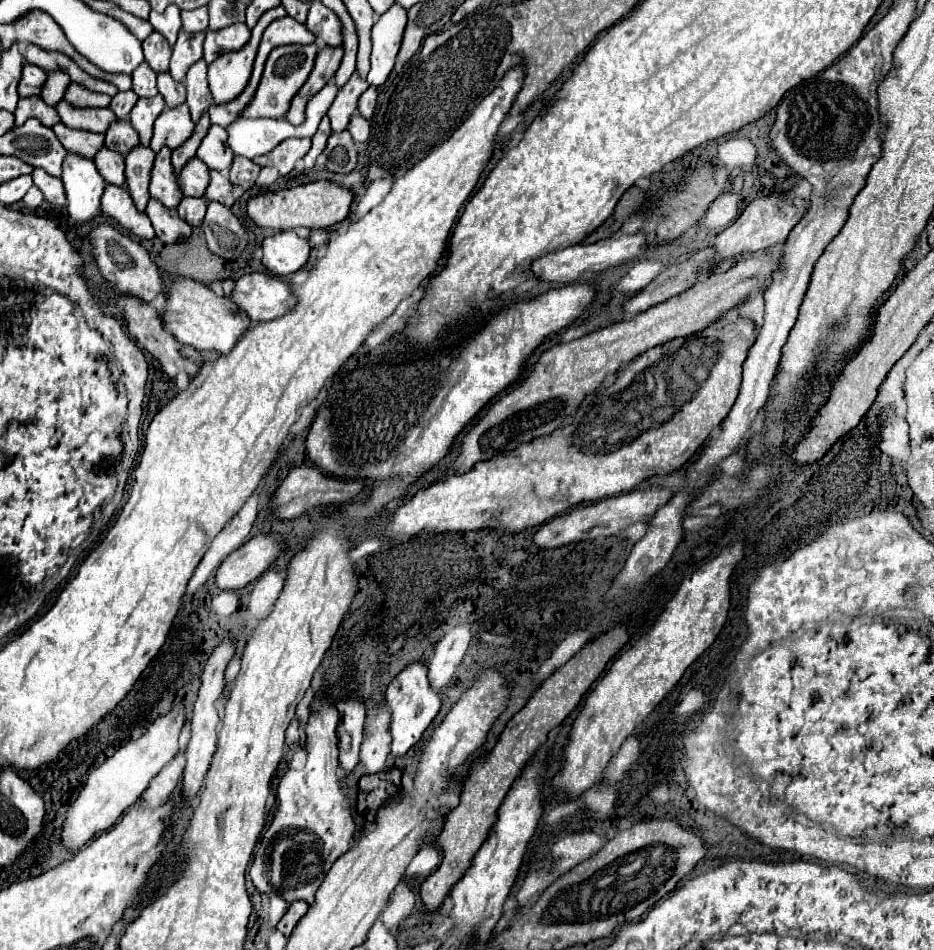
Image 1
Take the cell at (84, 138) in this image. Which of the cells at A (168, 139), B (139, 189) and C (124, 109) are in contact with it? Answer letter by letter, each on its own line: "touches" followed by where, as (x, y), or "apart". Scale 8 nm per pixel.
A: apart
B: apart
C: apart

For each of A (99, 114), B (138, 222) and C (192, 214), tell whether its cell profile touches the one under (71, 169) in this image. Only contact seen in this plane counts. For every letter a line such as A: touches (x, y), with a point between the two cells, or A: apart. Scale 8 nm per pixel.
A: apart
B: touches (100, 201)
C: apart

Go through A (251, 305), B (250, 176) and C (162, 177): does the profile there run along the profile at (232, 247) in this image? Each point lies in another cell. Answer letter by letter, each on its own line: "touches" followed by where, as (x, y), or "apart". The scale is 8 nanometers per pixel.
A: apart
B: apart
C: apart

